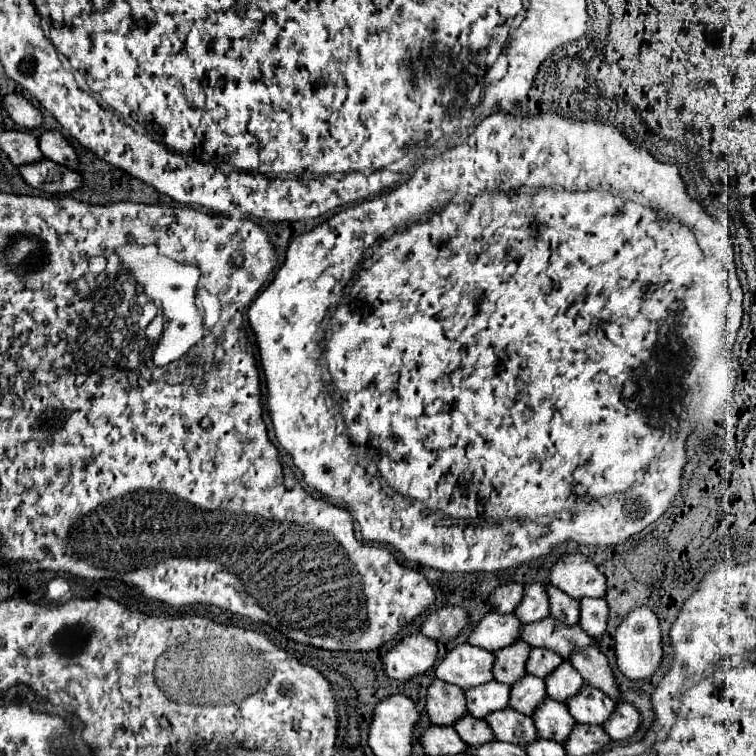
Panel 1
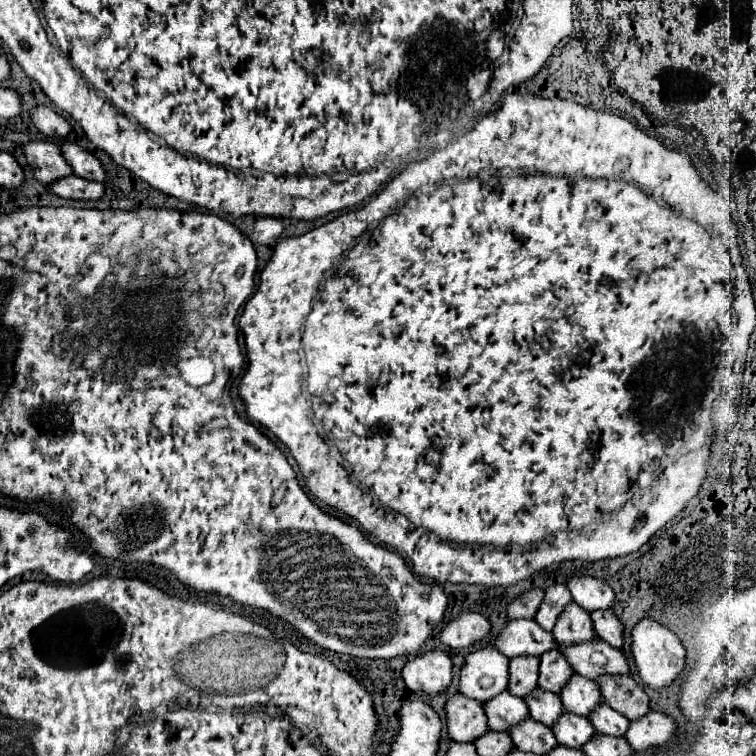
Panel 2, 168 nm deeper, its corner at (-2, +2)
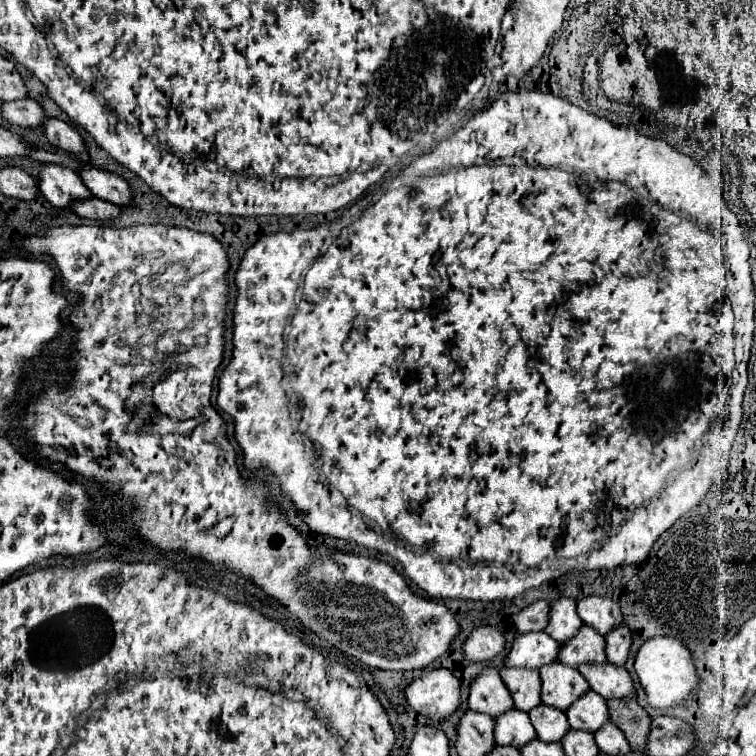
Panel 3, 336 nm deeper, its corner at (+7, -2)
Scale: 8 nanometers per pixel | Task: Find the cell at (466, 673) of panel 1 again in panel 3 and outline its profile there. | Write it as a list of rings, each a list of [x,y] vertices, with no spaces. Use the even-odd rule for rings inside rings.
[[[484,668],[482,674],[472,682],[468,696],[470,710],[492,716],[494,720],[514,708],[514,700],[496,668]]]

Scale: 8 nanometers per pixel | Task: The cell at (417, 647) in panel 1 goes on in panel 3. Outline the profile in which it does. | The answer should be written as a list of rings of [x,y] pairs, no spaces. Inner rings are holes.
[[[426,668],[408,684],[406,700],[430,720],[450,718],[460,706],[460,680],[446,668]]]

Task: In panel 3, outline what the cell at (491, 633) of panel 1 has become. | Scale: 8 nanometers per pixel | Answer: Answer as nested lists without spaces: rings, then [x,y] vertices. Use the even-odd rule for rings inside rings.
[[[546,632],[518,634],[512,644],[512,650],[506,656],[506,666],[540,670],[542,666],[556,662],[558,652],[560,644]]]

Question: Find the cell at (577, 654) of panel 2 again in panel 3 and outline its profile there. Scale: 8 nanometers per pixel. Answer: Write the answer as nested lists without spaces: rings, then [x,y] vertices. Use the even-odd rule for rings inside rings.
[[[610,662],[606,664],[586,664],[586,668],[578,668],[582,676],[590,682],[590,688],[604,696],[606,700],[622,700],[636,698],[632,676],[626,668],[618,668]]]

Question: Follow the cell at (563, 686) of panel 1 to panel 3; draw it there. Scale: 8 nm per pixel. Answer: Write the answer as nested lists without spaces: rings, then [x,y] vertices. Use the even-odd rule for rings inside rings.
[[[592,690],[582,700],[578,700],[578,704],[574,704],[566,716],[574,730],[586,730],[590,734],[598,732],[606,722],[610,722],[606,700]]]

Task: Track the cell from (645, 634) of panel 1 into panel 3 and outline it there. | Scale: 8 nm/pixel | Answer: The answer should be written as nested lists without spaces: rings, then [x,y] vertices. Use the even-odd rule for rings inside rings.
[[[656,636],[642,644],[638,658],[636,658],[636,672],[640,676],[642,688],[648,694],[648,702],[654,708],[678,706],[700,684],[700,678],[698,678],[694,660],[692,660],[692,652],[682,642],[678,642],[676,638],[670,638],[670,636]]]

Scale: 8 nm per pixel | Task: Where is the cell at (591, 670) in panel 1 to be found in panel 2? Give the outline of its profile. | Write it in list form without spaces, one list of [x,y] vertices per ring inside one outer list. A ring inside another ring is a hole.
[[[607,674],[597,676],[595,682],[601,688],[603,700],[615,708],[617,712],[625,714],[629,720],[637,720],[649,712],[649,698],[643,688],[629,674]]]

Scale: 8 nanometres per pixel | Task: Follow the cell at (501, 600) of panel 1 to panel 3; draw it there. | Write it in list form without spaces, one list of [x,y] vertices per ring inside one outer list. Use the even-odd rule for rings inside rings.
[[[538,600],[534,604],[530,604],[528,608],[524,608],[522,612],[518,612],[512,622],[514,628],[518,632],[544,632],[550,620],[550,602],[546,600]]]

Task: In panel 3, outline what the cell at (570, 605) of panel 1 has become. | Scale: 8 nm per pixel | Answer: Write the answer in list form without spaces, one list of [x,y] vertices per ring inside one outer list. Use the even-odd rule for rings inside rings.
[[[582,626],[582,632],[570,640],[570,644],[562,644],[560,662],[572,668],[580,664],[602,664],[606,662],[606,640],[602,634],[594,632],[590,626]]]

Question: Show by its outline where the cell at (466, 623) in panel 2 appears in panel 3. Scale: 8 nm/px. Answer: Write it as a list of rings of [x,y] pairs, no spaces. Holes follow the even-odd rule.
[[[480,626],[464,642],[464,654],[472,662],[490,662],[506,646],[504,634],[496,626]]]

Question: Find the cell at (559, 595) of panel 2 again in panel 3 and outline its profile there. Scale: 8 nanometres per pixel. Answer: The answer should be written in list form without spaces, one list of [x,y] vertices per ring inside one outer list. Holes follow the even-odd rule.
[[[560,598],[560,600],[552,602],[550,624],[546,628],[546,634],[564,644],[566,640],[572,640],[578,634],[582,624],[584,622],[580,620],[580,616],[576,612],[576,600]]]

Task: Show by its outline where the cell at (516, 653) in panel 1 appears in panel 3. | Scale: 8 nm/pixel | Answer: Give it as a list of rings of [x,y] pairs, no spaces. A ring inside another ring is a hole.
[[[502,668],[500,676],[504,684],[510,688],[510,694],[514,696],[514,706],[522,712],[530,712],[538,704],[542,704],[540,688],[542,680],[540,674],[528,668]]]

